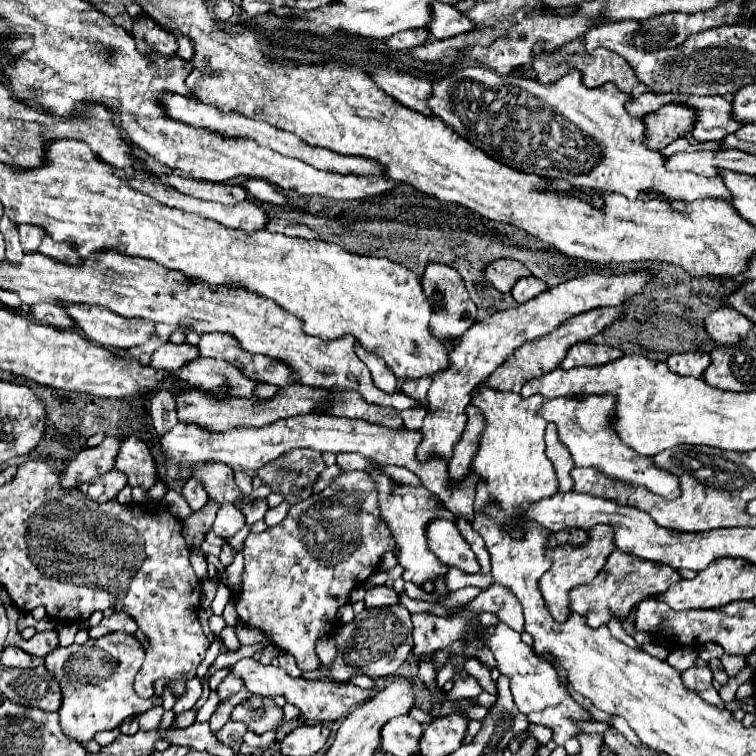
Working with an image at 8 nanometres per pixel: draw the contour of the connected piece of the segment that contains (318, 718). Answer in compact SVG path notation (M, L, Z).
M243 658L239 660L233 668L231 674L241 676L241 680L245 682L247 690L259 696L285 696L285 702L297 706L301 710L301 714L307 720L313 722L333 722L339 718L345 718L353 708L357 708L359 704L363 704L369 696L373 696L373 690L363 690L355 684L329 684L323 680L305 680L305 678L291 678L283 668L277 666L263 666L257 660L251 658Z

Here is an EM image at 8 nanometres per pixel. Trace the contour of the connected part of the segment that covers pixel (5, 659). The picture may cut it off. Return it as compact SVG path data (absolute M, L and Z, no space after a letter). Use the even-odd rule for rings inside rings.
M9 646L9 648L3 650L1 664L5 668L35 668L35 666L43 664L43 658L27 656L27 652L23 652L23 650L15 648L15 646Z

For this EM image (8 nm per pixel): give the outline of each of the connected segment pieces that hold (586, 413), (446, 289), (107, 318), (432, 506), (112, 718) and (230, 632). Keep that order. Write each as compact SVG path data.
M589 394L589 396L573 396L573 398L555 398L547 400L539 414L547 422L555 422L559 440L569 448L575 466L591 466L607 476L617 480L625 480L631 484L645 486L647 490L673 500L681 494L679 478L665 468L653 464L651 458L639 456L633 448L629 448L613 430L613 416L617 412L617 396L613 394Z
M429 264L421 284L423 284L425 296L433 296L435 292L441 294L441 302L433 306L433 316L431 316L431 322L429 322L429 332L437 340L441 340L441 342L449 342L449 344L457 342L463 336L463 332L475 322L475 316L477 316L477 308L469 300L469 294L465 290L463 278L459 276L457 270L445 266L445 264L443 266L441 264Z
M69 304L69 316L89 340L111 350L127 350L147 342L155 328L149 320L125 320L101 306Z
M377 464L369 466L365 470L375 486L377 486L377 496L379 496L379 520L387 524L393 540L395 540L395 556L397 562L405 568L403 578L411 580L413 584L417 584L419 588L423 588L427 582L435 584L441 576L447 574L447 566L441 564L437 560L437 556L429 550L427 546L427 538L425 538L425 530L429 526L429 522L437 520L437 518L445 518L445 520L453 520L455 516L439 502L435 500L429 492L425 492L425 488L421 486L411 486L411 484L399 484L393 478L385 476Z
M109 632L101 640L87 640L83 646L73 644L55 648L47 658L47 670L57 678L63 692L59 710L61 728L69 738L89 742L97 732L117 728L125 718L139 716L161 704L159 696L139 698L133 690L133 678L145 660L145 648L127 632Z
M225 626L225 628L223 628L221 640L223 640L223 644L225 644L225 648L227 648L229 652L237 652L237 650L241 648L241 644L239 644L239 640L237 640L237 636L235 636L235 628L231 628L231 626Z

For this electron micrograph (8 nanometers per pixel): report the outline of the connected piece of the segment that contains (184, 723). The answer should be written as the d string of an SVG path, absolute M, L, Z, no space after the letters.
M191 708L191 710L185 710L177 716L175 720L175 728L187 728L195 722L195 716L197 716L197 708Z

